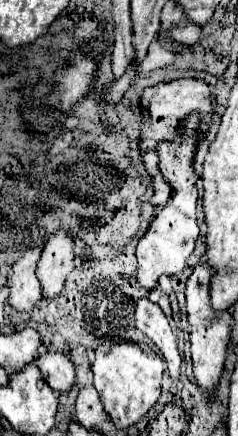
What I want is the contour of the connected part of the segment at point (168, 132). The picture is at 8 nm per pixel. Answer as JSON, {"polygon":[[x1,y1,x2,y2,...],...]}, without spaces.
{"polygon":[[180,78,180,80,172,80,172,82,160,82,154,86,148,86,140,98,140,114,142,114,142,136,140,136,140,152,144,158,144,166,152,178,152,186,154,186,154,194,150,204,160,210,170,194,172,188,168,186,168,182,164,180,164,176,158,170,158,156,156,156,156,144,160,140,174,140,174,128,180,124,180,120,184,120,190,112,198,112,200,114,200,132,208,132,210,120,204,118,204,112,210,108,210,88,204,80,196,80,196,78]]}

